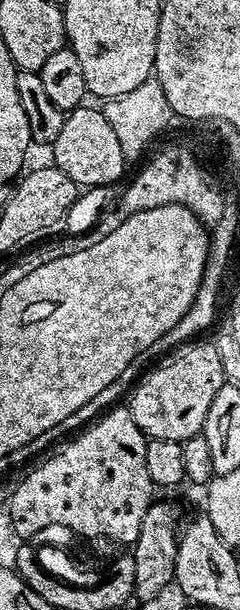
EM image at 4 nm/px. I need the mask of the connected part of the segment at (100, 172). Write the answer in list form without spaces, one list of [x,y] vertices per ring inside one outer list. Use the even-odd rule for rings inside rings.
[[[80,105],[75,110],[66,112],[61,133],[57,133],[57,141],[50,148],[54,166],[61,169],[61,173],[68,175],[80,188],[87,187],[107,187],[110,183],[115,183],[123,175],[125,160],[121,153],[121,144],[117,142],[117,133],[113,133],[113,125],[103,116],[102,110],[98,106],[87,107]]]

